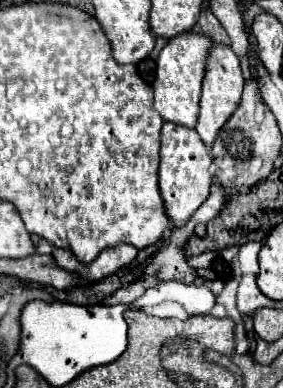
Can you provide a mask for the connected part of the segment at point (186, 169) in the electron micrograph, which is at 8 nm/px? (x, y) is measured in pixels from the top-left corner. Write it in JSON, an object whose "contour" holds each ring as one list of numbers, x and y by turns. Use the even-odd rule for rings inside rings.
{"contour":[[166,122,162,126,162,148,160,148,160,194,164,200,164,208,166,208,166,216,170,218,172,228,180,228,184,226,190,216,204,204,204,200,210,194,210,182,212,182,212,174,210,174,210,152,204,146,204,142,200,140,200,136,186,128,186,126,178,126,172,122]]}

